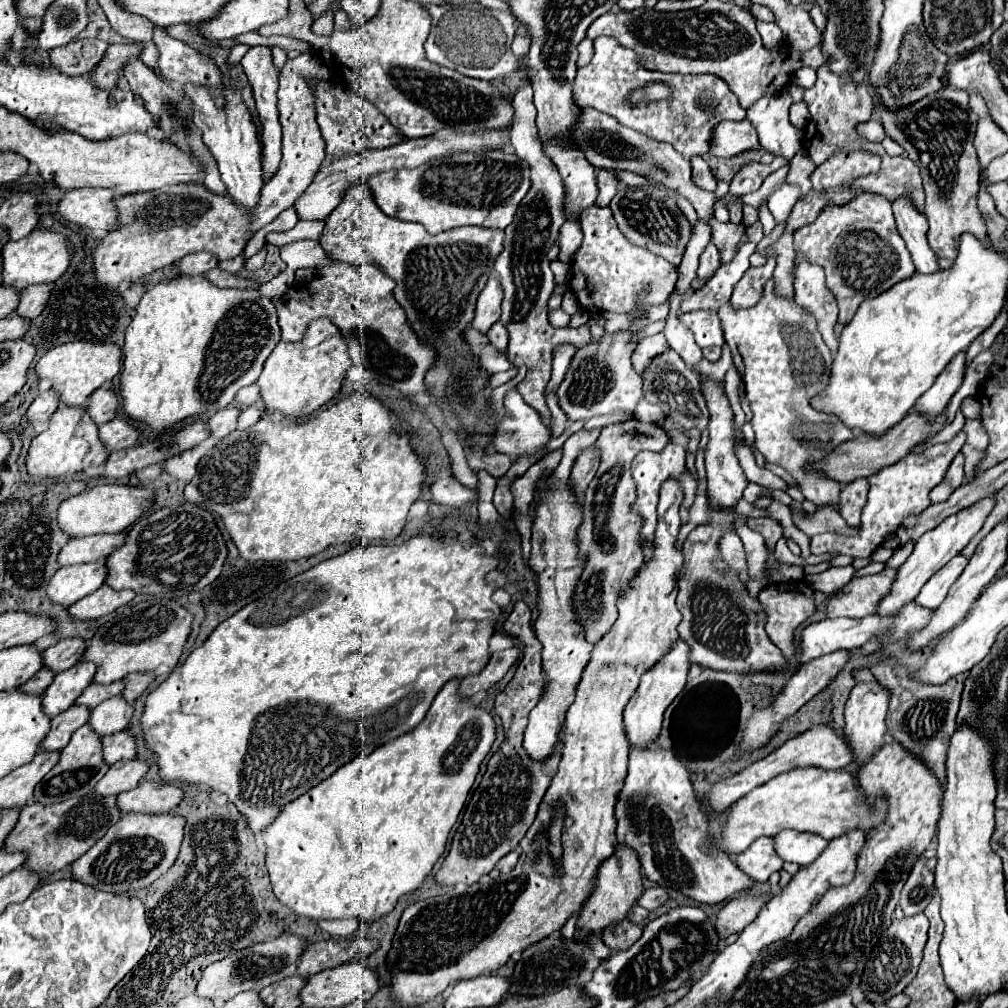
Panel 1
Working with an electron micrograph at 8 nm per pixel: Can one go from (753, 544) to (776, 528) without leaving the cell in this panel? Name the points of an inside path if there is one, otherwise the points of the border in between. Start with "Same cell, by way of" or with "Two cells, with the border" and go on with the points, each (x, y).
Two cells, with the border (749, 518), (748, 521), (746, 521), (746, 525), (748, 525), (750, 529), (757, 531), (765, 539), (766, 549)

